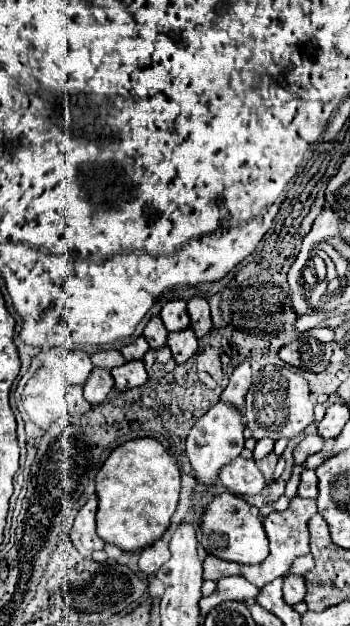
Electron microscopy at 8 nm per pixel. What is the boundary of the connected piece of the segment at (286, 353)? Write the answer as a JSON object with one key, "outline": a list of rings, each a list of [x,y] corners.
{"outline":[[[314,327],[302,333],[300,339],[280,349],[280,359],[304,371],[322,371],[330,365],[334,331],[328,327]]]}

